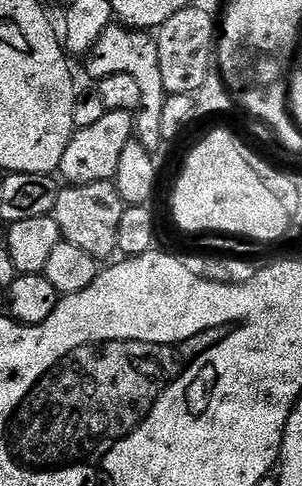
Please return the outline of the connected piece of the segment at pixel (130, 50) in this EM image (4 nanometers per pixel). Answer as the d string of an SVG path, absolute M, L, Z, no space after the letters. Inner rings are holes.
M111 23L98 41L98 46L89 54L85 62L86 73L93 79L111 77L112 75L132 75L140 87L140 108L133 114L136 139L149 153L157 154L158 148L164 145L160 135L164 103L167 99L164 79L160 75L158 42L149 32L133 31L118 23ZM90 61L90 62L89 62Z

